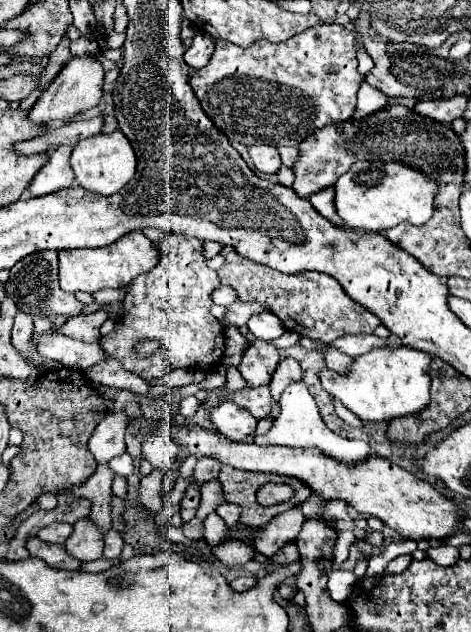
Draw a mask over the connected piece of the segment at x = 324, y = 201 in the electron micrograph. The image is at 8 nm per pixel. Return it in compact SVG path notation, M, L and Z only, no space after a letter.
M328 188L328 190L320 192L320 194L312 194L310 204L312 204L324 218L330 218L332 224L344 226L344 222L340 222L340 218L336 218L336 212L332 210L332 188Z

